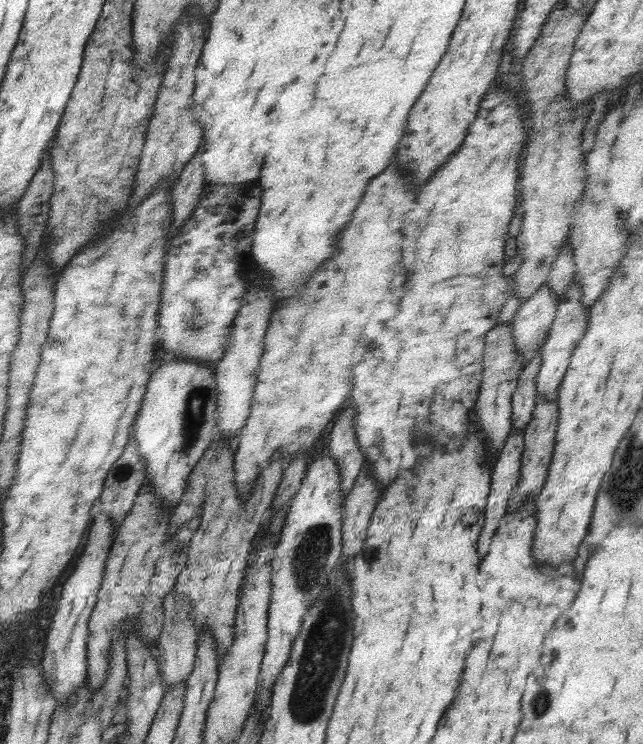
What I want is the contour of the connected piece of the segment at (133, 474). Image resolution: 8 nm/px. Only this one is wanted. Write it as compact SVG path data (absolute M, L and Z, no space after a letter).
M132 438L123 456L108 473L108 486L104 486L104 498L100 498L102 510L113 520L115 530L133 507L142 483L145 481L146 461L138 452L138 442Z

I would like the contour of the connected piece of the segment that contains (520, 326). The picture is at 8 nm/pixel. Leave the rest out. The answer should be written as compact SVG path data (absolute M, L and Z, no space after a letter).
M546 282L519 306L510 323L514 327L515 345L524 362L540 351L557 315L558 303L559 298Z

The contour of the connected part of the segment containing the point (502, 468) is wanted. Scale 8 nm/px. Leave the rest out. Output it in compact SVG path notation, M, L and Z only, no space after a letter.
M511 431L503 452L493 464L488 495L488 516L484 526L484 538L480 538L480 554L488 554L490 538L494 536L500 519L507 513L512 494L520 480L521 457L524 453L524 432Z

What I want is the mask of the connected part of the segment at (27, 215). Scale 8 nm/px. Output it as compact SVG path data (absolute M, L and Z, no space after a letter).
M53 142L46 150L42 166L16 206L19 232L27 242L26 256L23 258L24 272L36 258L47 228L46 219L49 215L49 202L54 190L55 175L51 161L52 144Z

